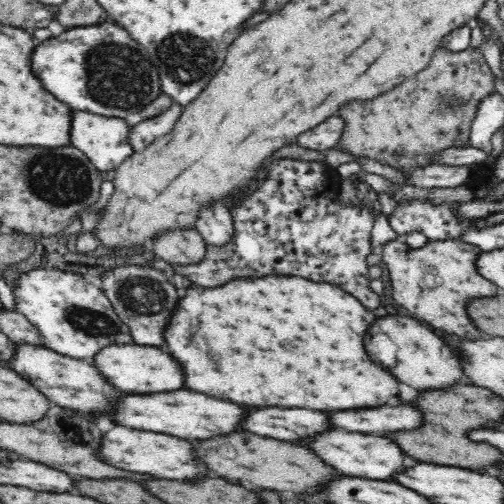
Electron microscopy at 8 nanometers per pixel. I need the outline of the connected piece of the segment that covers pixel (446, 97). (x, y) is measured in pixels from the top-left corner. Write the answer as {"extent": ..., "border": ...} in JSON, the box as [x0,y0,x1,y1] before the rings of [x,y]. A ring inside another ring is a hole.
{"extent":[340,45,498,174],"border":[[[468,45],[464,50],[454,52],[440,46],[432,55],[428,66],[416,76],[412,76],[404,86],[398,86],[364,104],[362,102],[348,104],[348,108],[340,112],[344,120],[348,120],[340,145],[354,155],[372,158],[382,166],[392,166],[403,174],[433,165],[436,163],[436,156],[448,148],[470,147],[472,122],[476,120],[480,102],[488,96],[498,94],[494,76],[480,48]]]}

